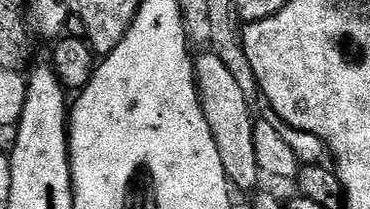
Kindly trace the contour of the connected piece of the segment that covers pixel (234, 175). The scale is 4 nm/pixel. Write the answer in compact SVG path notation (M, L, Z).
M213 53L205 54L194 59L194 77L198 84L198 100L202 103L208 129L212 129L212 141L216 141L216 149L220 149L220 162L224 164L224 173L231 184L242 191L253 192L259 186L257 183L258 179L260 180L260 172L254 141L256 119L255 116L250 116L251 100L232 78L232 73L228 73L224 61L220 61L220 57Z

